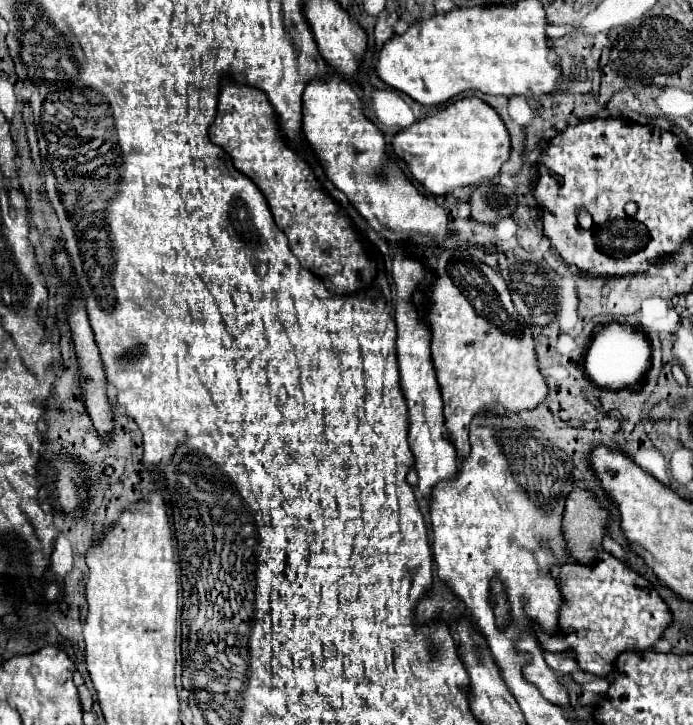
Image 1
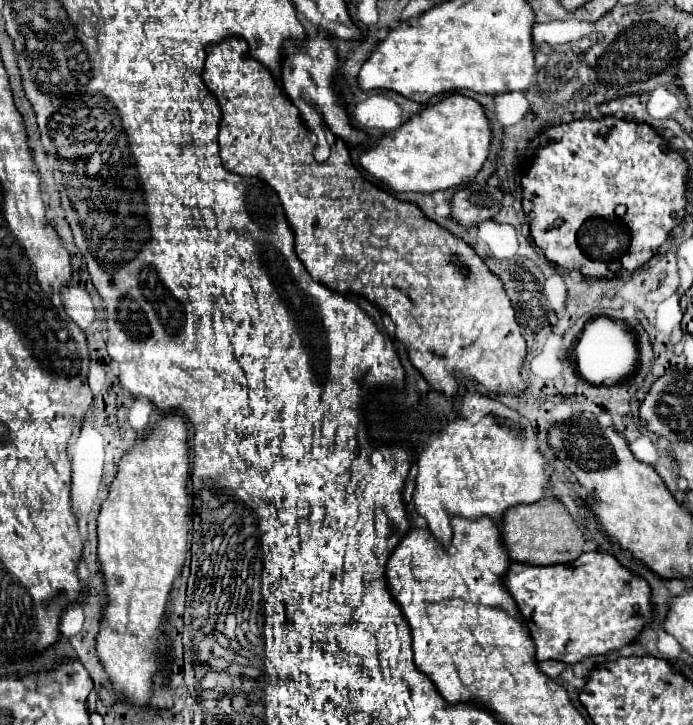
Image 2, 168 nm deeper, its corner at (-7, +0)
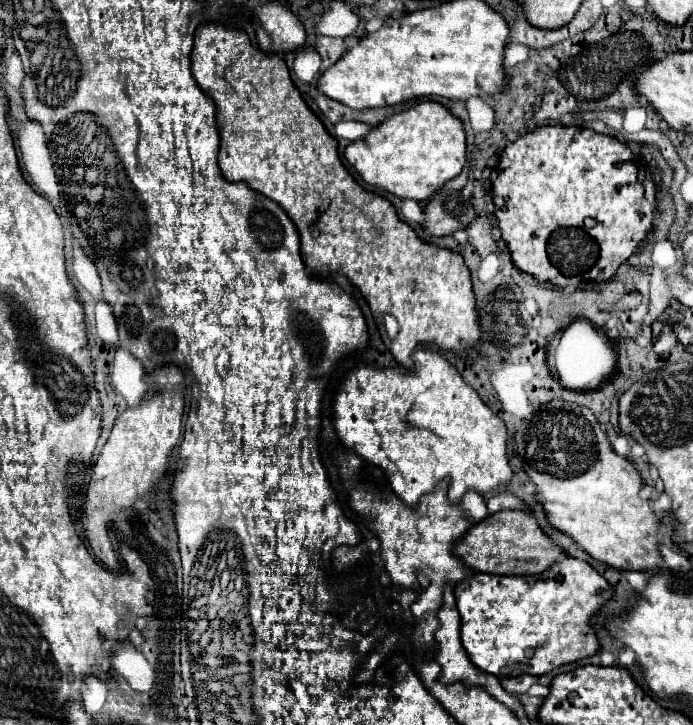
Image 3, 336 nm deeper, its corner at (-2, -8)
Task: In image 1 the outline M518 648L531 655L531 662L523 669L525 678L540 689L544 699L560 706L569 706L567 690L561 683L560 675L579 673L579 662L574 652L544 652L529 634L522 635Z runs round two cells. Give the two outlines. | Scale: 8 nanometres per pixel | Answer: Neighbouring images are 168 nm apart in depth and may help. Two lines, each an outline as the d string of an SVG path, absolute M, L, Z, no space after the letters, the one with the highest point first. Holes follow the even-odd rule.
M524 634L519 639L518 648L531 655L529 662L523 669L523 674L531 683L539 688L544 699L560 706L569 706L567 690L561 683L559 673L553 672L545 662L543 650L529 634Z
M570 650L561 652L543 651L543 655L547 665L559 675L570 675L570 673L575 675L580 671L579 662L574 652Z

